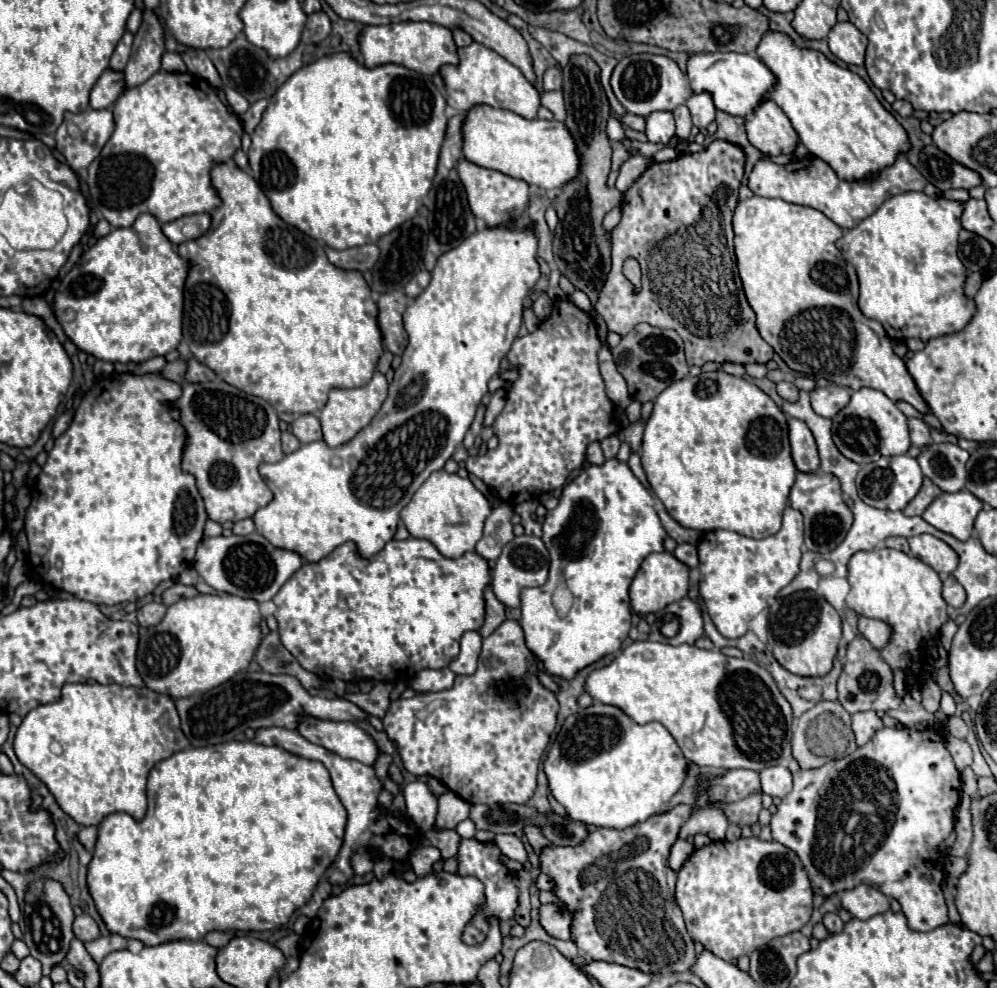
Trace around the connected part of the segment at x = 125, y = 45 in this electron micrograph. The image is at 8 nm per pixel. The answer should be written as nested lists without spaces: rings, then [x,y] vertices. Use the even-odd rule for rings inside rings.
[[[126,32],[122,36],[122,40],[118,42],[118,46],[116,46],[116,50],[114,50],[112,58],[110,58],[110,68],[112,70],[124,70],[128,58],[130,58],[130,52],[132,52],[132,40],[134,40],[132,32]]]

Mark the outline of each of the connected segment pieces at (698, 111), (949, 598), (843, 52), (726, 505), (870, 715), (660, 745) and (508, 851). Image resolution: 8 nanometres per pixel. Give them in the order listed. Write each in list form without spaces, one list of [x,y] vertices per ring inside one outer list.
[[[708,92],[704,94],[692,94],[686,102],[690,114],[692,114],[692,122],[694,126],[698,128],[706,128],[712,120],[714,120],[714,114],[716,114],[716,106],[712,102],[712,96]]]
[[[948,576],[944,580],[944,592],[942,592],[942,596],[944,596],[946,604],[952,606],[952,608],[960,608],[966,602],[966,590],[964,590],[964,586],[960,586],[960,582],[956,582],[952,576]]]
[[[838,22],[828,34],[828,46],[830,52],[848,66],[862,66],[868,38],[852,22]]]
[[[722,370],[716,372],[702,372],[696,378],[684,378],[680,382],[674,382],[672,386],[668,386],[654,402],[654,410],[652,416],[644,428],[644,438],[642,438],[642,466],[644,472],[648,476],[650,488],[656,494],[656,498],[666,506],[668,514],[682,526],[686,528],[694,528],[700,532],[708,532],[708,530],[734,530],[738,534],[750,536],[750,538],[766,538],[776,534],[776,530],[780,530],[780,522],[782,522],[782,510],[786,508],[788,502],[788,494],[790,488],[794,484],[796,478],[796,466],[792,462],[792,454],[790,454],[790,442],[788,442],[788,416],[774,404],[774,400],[764,394],[758,386],[746,382],[744,378],[736,378],[730,376]]]
[[[858,712],[852,716],[852,730],[856,734],[856,742],[858,746],[866,746],[872,738],[872,734],[876,734],[876,730],[882,730],[884,724],[880,720],[880,716],[876,712]]]
[[[594,702],[592,706],[582,708],[566,718],[556,742],[548,752],[544,772],[548,776],[548,786],[554,798],[562,806],[566,806],[572,820],[592,824],[596,828],[604,826],[620,830],[644,822],[648,816],[662,812],[670,802],[670,798],[680,790],[682,782],[686,780],[688,762],[664,724],[660,722],[636,724],[620,708]]]
[[[498,834],[494,842],[496,842],[496,846],[500,846],[500,852],[506,854],[508,858],[512,858],[516,862],[522,862],[522,864],[528,860],[526,850],[524,850],[518,836],[514,836],[514,834]]]

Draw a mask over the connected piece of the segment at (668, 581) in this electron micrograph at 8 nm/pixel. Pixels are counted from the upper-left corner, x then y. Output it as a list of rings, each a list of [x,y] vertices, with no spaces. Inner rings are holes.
[[[672,552],[650,554],[642,562],[636,578],[630,584],[630,606],[636,614],[644,616],[648,612],[662,610],[664,606],[678,602],[680,598],[686,598],[688,590],[690,590],[690,568],[688,566],[684,566]]]

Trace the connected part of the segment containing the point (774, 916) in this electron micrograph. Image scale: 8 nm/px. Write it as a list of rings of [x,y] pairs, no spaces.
[[[754,836],[738,838],[734,842],[716,840],[704,848],[696,848],[678,870],[676,882],[676,902],[684,914],[690,936],[694,942],[700,942],[706,950],[718,958],[724,958],[726,962],[738,960],[740,956],[750,956],[772,938],[800,930],[812,916],[812,898],[814,894],[810,880],[798,856],[774,840],[762,842]]]

